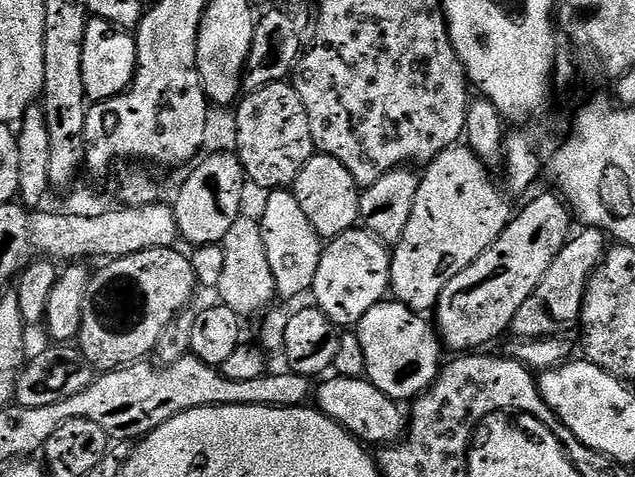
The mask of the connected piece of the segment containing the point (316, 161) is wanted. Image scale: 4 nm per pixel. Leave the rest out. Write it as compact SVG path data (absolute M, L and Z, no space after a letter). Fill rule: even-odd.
M314 153L307 161L307 165L303 165L291 192L322 241L339 237L358 226L361 218L359 213L361 191L355 177L347 173L347 165L343 165L335 157Z

